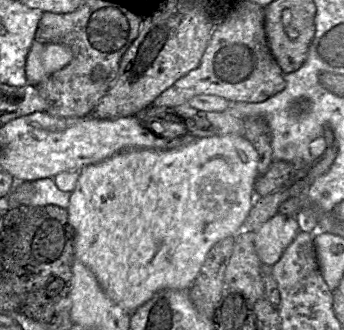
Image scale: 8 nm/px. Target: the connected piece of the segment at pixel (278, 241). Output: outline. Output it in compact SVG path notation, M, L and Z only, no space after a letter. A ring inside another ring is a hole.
M276 213L255 233L258 257L263 264L273 266L299 233L299 225L294 216Z

